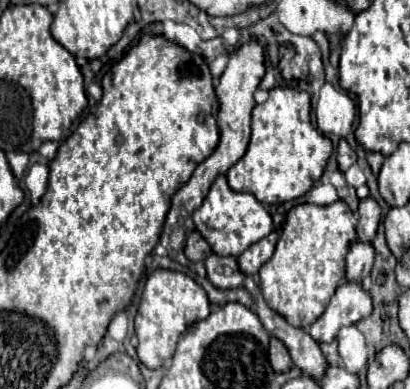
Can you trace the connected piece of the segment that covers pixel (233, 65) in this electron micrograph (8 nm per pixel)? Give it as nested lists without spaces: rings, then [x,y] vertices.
[[[249,41],[249,43],[245,43],[243,47],[239,47],[237,51],[233,51],[229,55],[227,69],[223,71],[223,75],[219,79],[219,85],[215,89],[217,99],[219,99],[219,129],[221,129],[219,145],[201,165],[197,165],[191,179],[185,185],[181,185],[183,193],[205,193],[203,187],[211,187],[211,183],[215,181],[217,175],[227,173],[227,169],[231,165],[235,165],[245,155],[247,145],[249,145],[249,137],[251,137],[251,129],[249,129],[251,111],[255,107],[253,93],[255,93],[255,89],[257,89],[263,75],[265,75],[263,49],[257,41]]]

